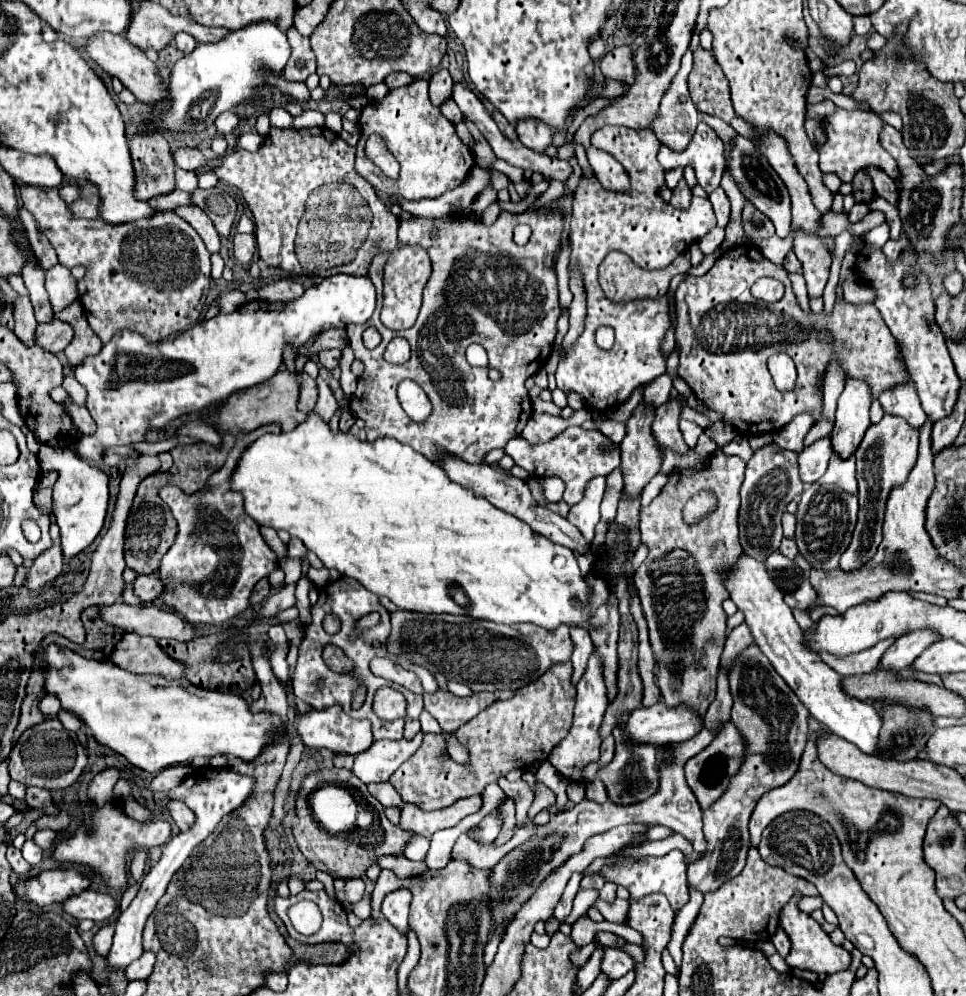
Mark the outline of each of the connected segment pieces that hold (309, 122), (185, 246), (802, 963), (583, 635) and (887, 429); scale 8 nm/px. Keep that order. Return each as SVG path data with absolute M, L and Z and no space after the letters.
M306 109L300 117L294 117L294 129L302 127L324 127L324 115L314 109Z
M18 183L22 189L22 203L34 215L38 229L48 237L58 253L60 265L72 269L76 265L86 265L88 273L78 281L80 303L88 317L92 331L102 343L108 343L118 331L130 329L146 337L146 341L158 343L168 335L190 329L202 313L206 303L206 293L210 287L210 251L206 249L200 235L184 221L176 211L156 211L152 217L128 221L120 225L110 225L104 219L82 219L74 217L70 205L60 197L58 189L40 189Z
M796 893L782 909L780 913L780 927L788 933L790 937L790 943L792 943L792 949L786 957L786 963L792 967L792 969L806 969L806 971L814 971L819 974L834 974L838 971L844 971L850 961L852 961L852 955L840 947L840 945L834 945L832 939L828 937L828 933L820 927L820 923L816 923L808 913L800 911L798 909L798 901L800 901L802 893Z
M572 625L570 627L570 637L572 637L572 643L574 643L574 653L572 653L574 683L578 683L578 677L584 673L586 661L588 661L588 655L590 655L590 649L594 645L592 645L592 639L590 639L590 635L588 635L588 631L584 627Z
M884 415L880 423L870 425L862 443L856 449L856 479L858 479L858 497L860 497L860 511L858 511L858 525L854 529L854 537L848 549L840 557L840 567L846 571L862 567L872 555L874 549L882 541L882 517L884 505L890 489L898 483L904 483L914 461L918 457L918 429L912 427L904 417L898 415Z

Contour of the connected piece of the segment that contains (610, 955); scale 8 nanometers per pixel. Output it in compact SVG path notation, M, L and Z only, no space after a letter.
M606 949L606 961L602 963L602 971L612 977L618 979L622 975L626 975L630 969L634 969L634 957L630 953L626 953L624 949Z

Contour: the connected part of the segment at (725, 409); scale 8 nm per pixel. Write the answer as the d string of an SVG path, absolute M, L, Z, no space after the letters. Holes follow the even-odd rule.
M744 243L726 251L714 267L702 277L688 277L676 291L676 343L678 343L678 375L692 387L698 399L714 411L722 411L726 421L742 433L742 423L750 435L758 433L758 425L780 429L796 413L820 411L822 397L816 391L818 379L826 373L826 363L836 357L848 377L868 381L872 397L878 397L882 389L894 387L906 379L904 365L898 357L896 341L886 329L882 315L874 305L850 305L836 301L834 313L806 315L792 293L788 273L782 265L774 265L754 245ZM760 277L774 277L784 283L784 297L776 303L766 303L750 293L750 287ZM760 311L782 313L782 321L776 327L762 323ZM774 335L782 335L782 341L774 343ZM772 353L788 353L798 369L798 381L794 391L780 393L768 373L766 361Z

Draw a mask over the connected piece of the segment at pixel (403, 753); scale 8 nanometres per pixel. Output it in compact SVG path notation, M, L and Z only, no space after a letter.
M420 731L412 741L374 741L366 751L354 759L352 773L362 783L382 783L420 747L424 733Z

